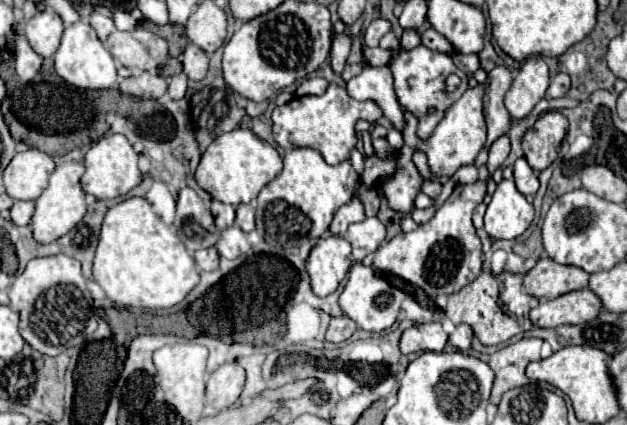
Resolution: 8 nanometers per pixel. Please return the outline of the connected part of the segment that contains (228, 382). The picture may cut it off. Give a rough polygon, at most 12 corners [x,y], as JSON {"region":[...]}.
{"region":[[225,363],[207,381],[207,403],[233,405],[245,385],[245,369]]}

